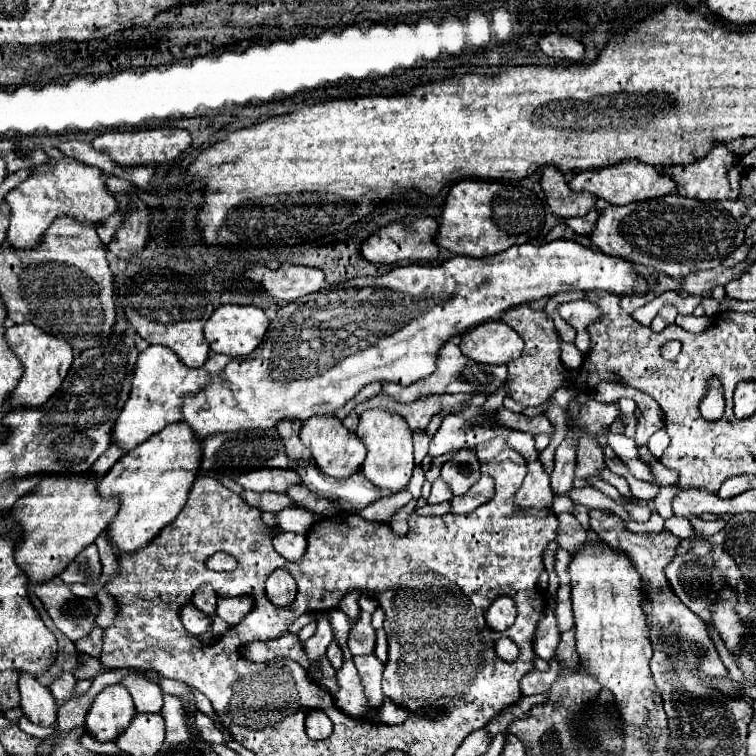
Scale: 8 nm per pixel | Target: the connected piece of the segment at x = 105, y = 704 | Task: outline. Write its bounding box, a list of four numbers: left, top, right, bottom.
[85,683,135,743]

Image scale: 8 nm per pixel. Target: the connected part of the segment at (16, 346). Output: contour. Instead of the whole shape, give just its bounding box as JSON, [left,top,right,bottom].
[5,323,73,407]

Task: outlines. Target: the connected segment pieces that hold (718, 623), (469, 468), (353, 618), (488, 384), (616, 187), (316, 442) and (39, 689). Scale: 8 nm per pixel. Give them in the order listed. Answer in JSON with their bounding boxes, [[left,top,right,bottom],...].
[[713,589,749,653],[441,451,479,495],[339,593,361,627],[383,343,507,403],[569,161,675,205],[301,415,365,479],[19,675,57,727]]

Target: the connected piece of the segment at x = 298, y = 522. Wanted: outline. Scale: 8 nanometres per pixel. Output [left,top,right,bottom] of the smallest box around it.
[275,507,315,533]

